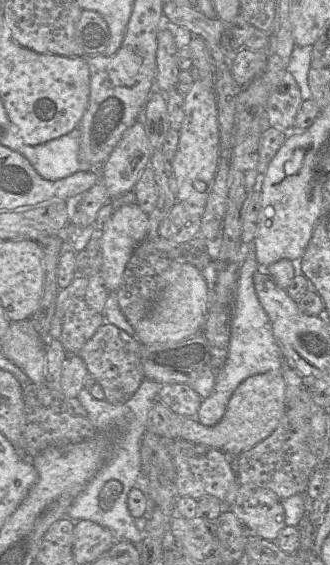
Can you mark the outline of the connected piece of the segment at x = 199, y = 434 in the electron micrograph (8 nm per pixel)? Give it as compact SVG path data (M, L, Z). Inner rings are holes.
M282 371L253 375L244 380L229 400L222 419L214 426L204 426L195 417L177 415L170 423L169 440L185 440L238 457L267 438L279 426L286 409L286 388Z

